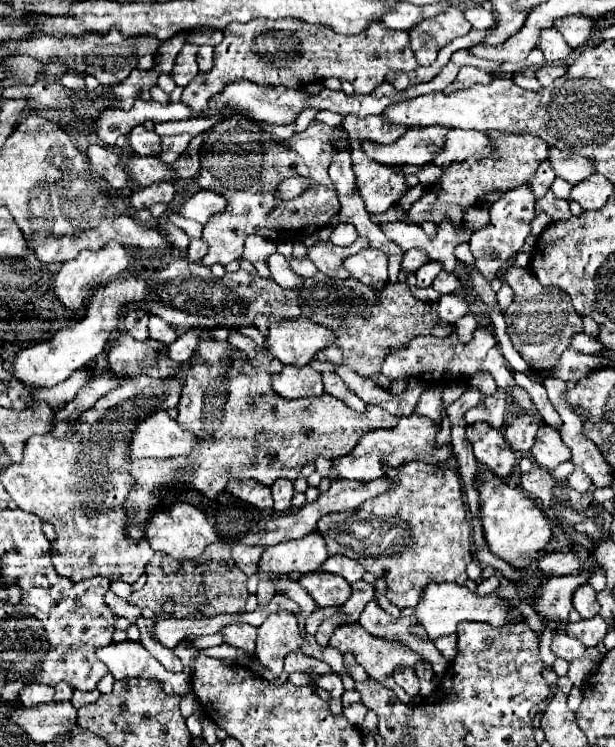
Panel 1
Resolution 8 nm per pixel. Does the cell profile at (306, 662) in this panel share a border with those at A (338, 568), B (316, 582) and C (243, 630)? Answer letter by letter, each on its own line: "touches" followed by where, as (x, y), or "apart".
A: apart
B: apart
C: apart

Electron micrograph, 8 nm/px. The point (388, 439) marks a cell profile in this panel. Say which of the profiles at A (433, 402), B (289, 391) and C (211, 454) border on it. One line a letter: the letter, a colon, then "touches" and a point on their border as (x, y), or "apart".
A: touches (427, 417)
B: apart
C: touches (363, 434)

